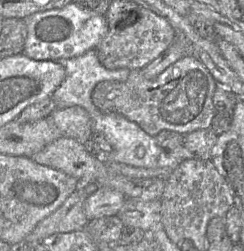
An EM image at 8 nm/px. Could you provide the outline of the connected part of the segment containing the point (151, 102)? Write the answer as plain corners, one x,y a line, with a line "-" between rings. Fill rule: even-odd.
185,55
173,65
165,69
153,80
142,75
142,70
130,70
124,82
102,81
93,89
92,102
104,113
116,113
138,124
147,134
156,136
162,131
174,131
179,134
188,134
197,130
211,128
216,108
213,96
218,86
210,71
194,56

